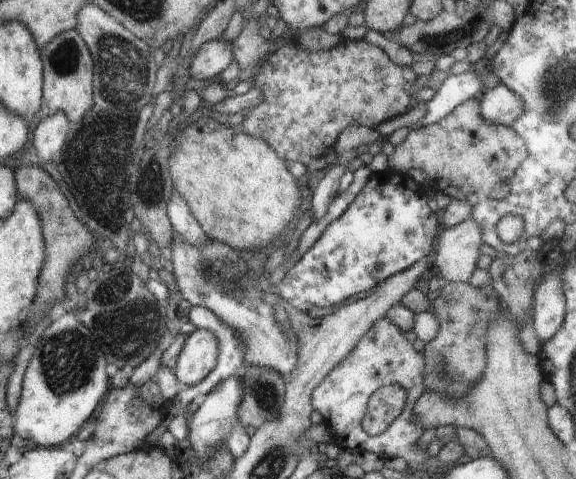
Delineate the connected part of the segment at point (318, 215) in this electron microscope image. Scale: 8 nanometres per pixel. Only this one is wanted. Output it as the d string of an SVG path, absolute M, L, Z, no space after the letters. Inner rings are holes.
M339 162L330 167L324 178L320 180L317 188L311 195L312 221L318 222L325 217L333 200L339 195L339 185L342 175L349 169Z

